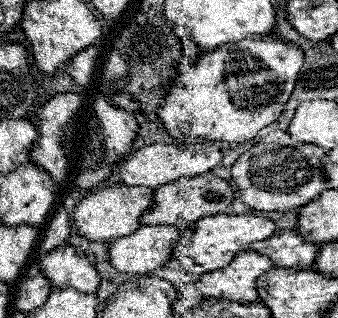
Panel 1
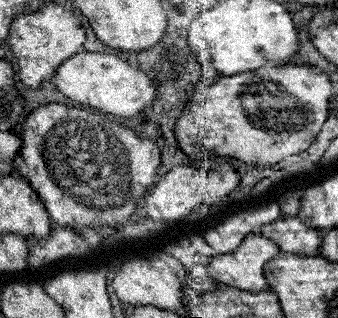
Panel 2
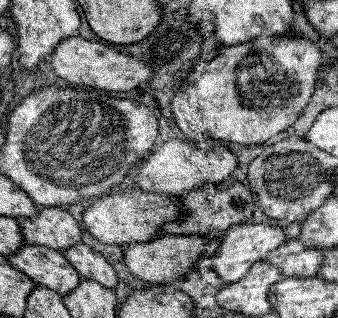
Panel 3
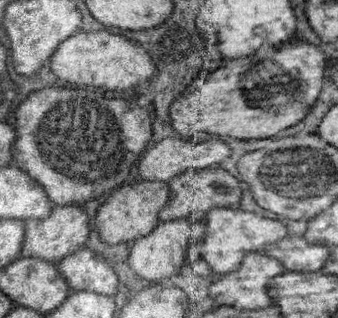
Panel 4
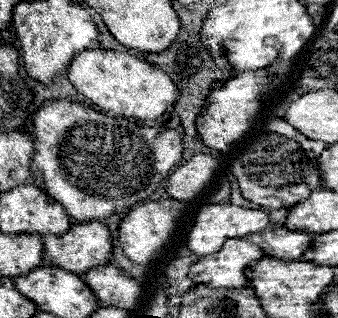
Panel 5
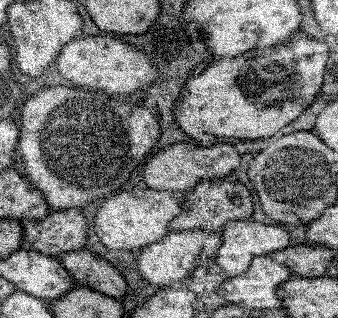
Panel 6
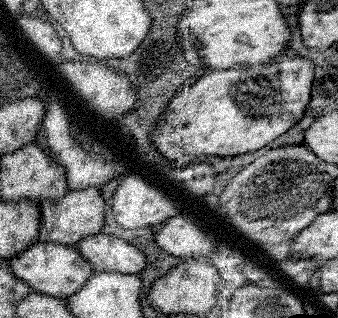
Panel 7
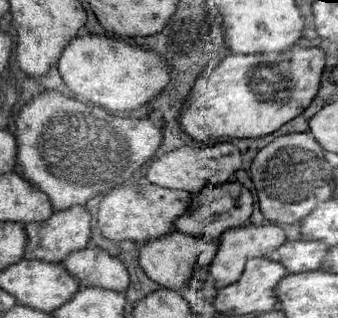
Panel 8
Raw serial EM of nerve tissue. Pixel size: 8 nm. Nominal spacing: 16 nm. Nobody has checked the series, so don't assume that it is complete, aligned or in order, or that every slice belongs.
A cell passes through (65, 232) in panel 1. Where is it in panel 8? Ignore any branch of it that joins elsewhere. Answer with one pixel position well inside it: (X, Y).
(66, 232)

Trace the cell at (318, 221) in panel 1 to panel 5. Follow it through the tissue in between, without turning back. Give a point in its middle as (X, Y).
(326, 210)

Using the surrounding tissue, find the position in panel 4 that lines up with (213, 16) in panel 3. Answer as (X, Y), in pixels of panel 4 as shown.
(217, 30)

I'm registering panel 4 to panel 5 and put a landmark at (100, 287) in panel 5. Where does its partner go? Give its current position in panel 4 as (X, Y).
(73, 273)

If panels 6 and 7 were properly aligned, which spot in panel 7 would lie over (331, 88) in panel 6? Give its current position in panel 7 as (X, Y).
(318, 104)

